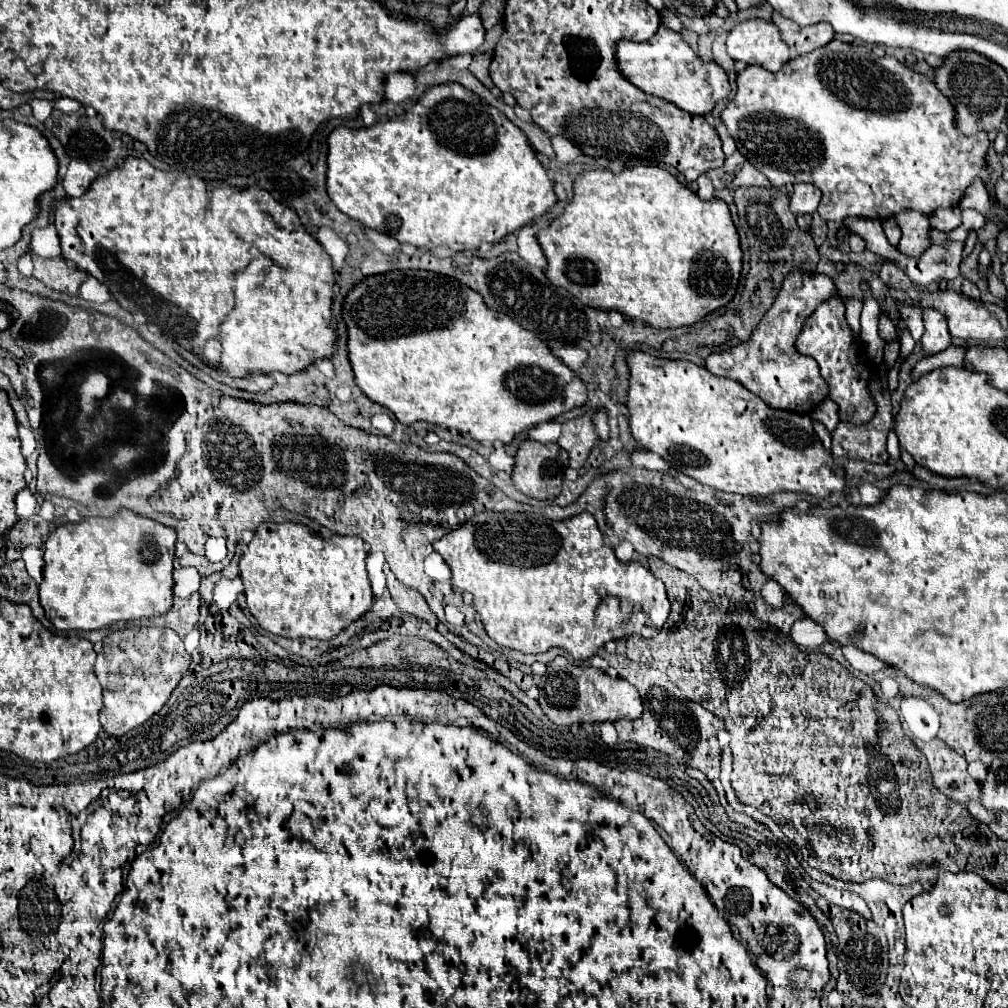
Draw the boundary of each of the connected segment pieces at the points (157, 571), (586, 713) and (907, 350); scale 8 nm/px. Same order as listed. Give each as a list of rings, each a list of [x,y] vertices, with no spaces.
[[[118,510],[112,518],[84,518],[78,524],[56,526],[44,544],[44,574],[40,604],[58,630],[98,630],[120,620],[152,618],[172,606],[172,560],[176,532],[132,510]]]
[[[556,656],[550,664],[546,674],[542,676],[540,684],[540,706],[544,714],[558,726],[570,726],[574,722],[614,722],[618,718],[640,718],[642,714],[642,700],[638,690],[626,682],[624,678],[610,678],[606,672],[586,666],[574,666],[564,656]]]
[[[899,318],[899,327],[902,332],[901,339],[900,339],[901,346],[899,351],[899,357],[906,358],[913,350],[915,346],[915,341],[912,338],[911,334],[908,332],[908,329],[906,328],[906,324],[901,318]]]

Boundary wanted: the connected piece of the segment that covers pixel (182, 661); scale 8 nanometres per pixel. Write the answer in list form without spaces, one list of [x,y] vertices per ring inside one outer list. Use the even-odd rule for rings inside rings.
[[[130,626],[108,634],[94,664],[104,688],[104,708],[100,710],[104,730],[112,736],[122,736],[144,724],[166,704],[174,686],[178,686],[182,674],[188,670],[188,664],[190,654],[184,650],[184,642],[170,628]]]

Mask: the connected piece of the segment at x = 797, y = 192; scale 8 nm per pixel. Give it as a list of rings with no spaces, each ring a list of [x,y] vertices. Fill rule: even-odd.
[[[794,184],[790,194],[790,210],[794,214],[814,214],[820,202],[820,190],[814,184]]]

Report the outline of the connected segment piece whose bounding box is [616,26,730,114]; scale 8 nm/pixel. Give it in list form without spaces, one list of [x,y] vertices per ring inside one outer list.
[[[660,26],[650,40],[640,44],[630,40],[616,42],[616,66],[644,94],[664,98],[690,114],[708,114],[718,100],[730,94],[726,72],[714,62],[700,60],[680,34],[666,26]]]

